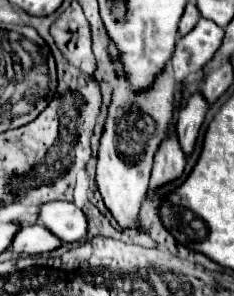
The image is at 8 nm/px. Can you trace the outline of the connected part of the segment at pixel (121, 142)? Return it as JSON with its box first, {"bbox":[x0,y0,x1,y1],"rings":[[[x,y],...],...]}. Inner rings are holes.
{"bbox":[97,44,175,230],"rings":[[[111,44],[109,50],[119,72],[119,84],[113,90],[113,102],[109,106],[109,118],[97,154],[97,188],[107,210],[113,214],[121,230],[141,230],[139,212],[149,188],[153,158],[173,128],[175,80],[171,76],[171,70],[167,70],[165,76],[153,84],[153,92],[145,92],[145,96],[133,96],[129,92],[129,84],[125,84],[121,62],[117,62],[117,48]]]}

